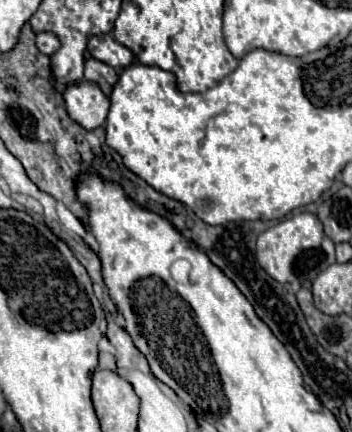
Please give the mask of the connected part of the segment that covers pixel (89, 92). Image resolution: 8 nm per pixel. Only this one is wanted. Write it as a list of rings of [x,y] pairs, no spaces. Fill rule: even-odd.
[[[83,80],[79,86],[67,88],[63,98],[69,118],[85,130],[91,132],[105,124],[109,112],[109,98],[93,82]]]

